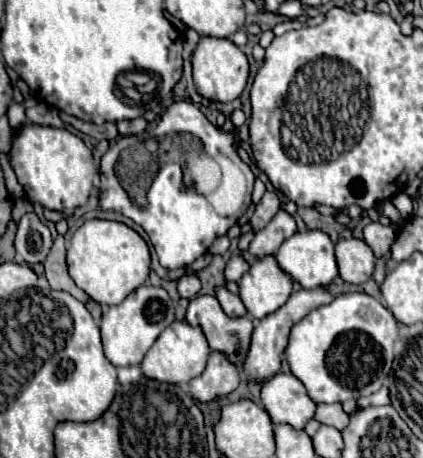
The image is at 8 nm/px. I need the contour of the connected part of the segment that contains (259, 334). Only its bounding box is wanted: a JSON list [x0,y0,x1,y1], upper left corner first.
[245,287,335,381]

